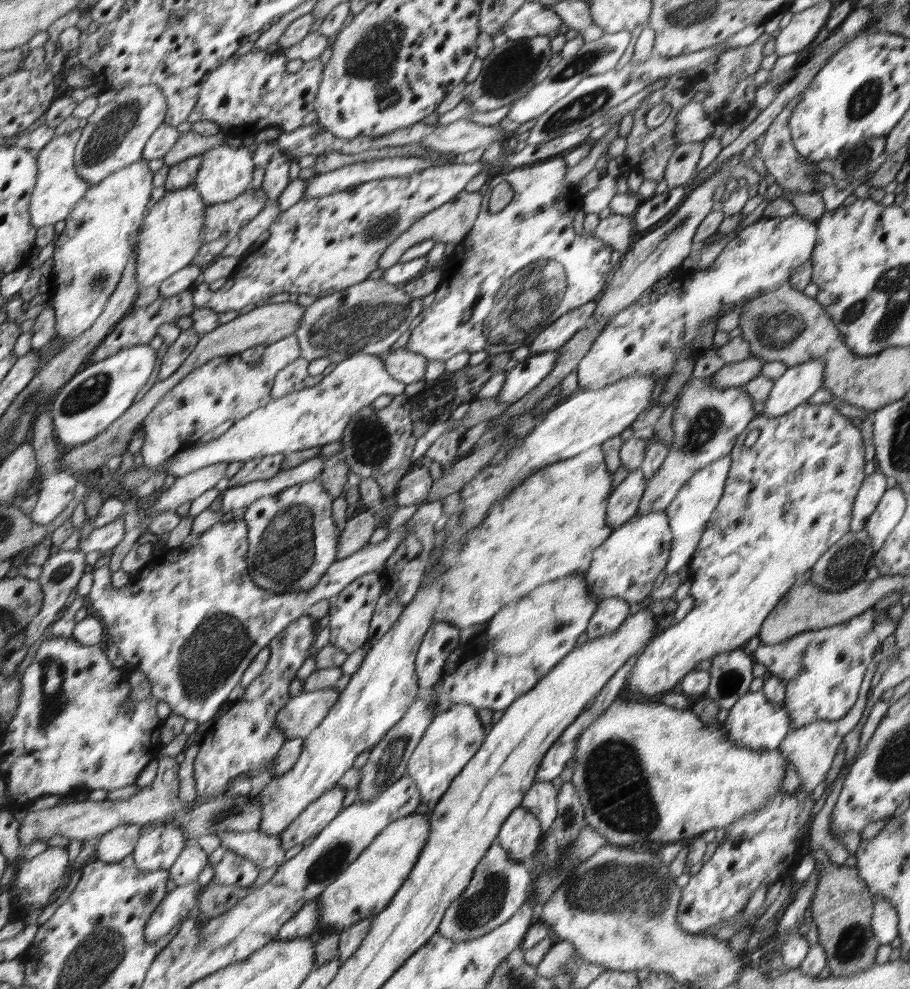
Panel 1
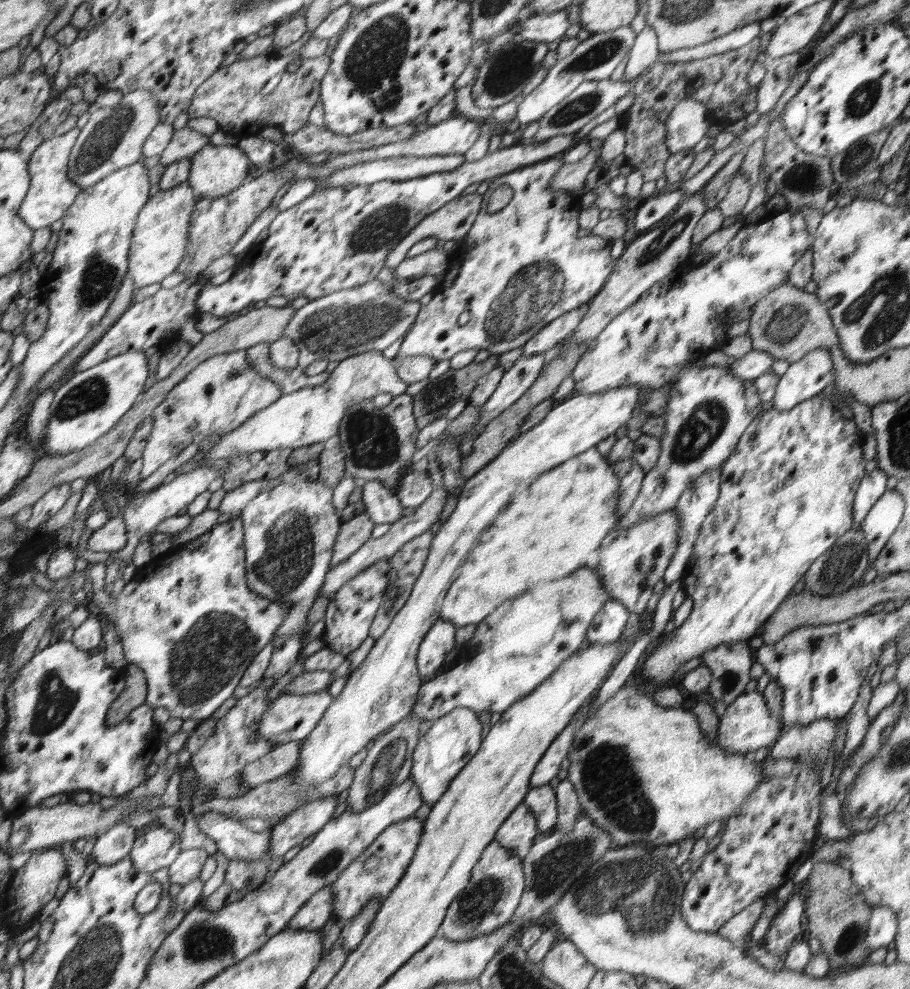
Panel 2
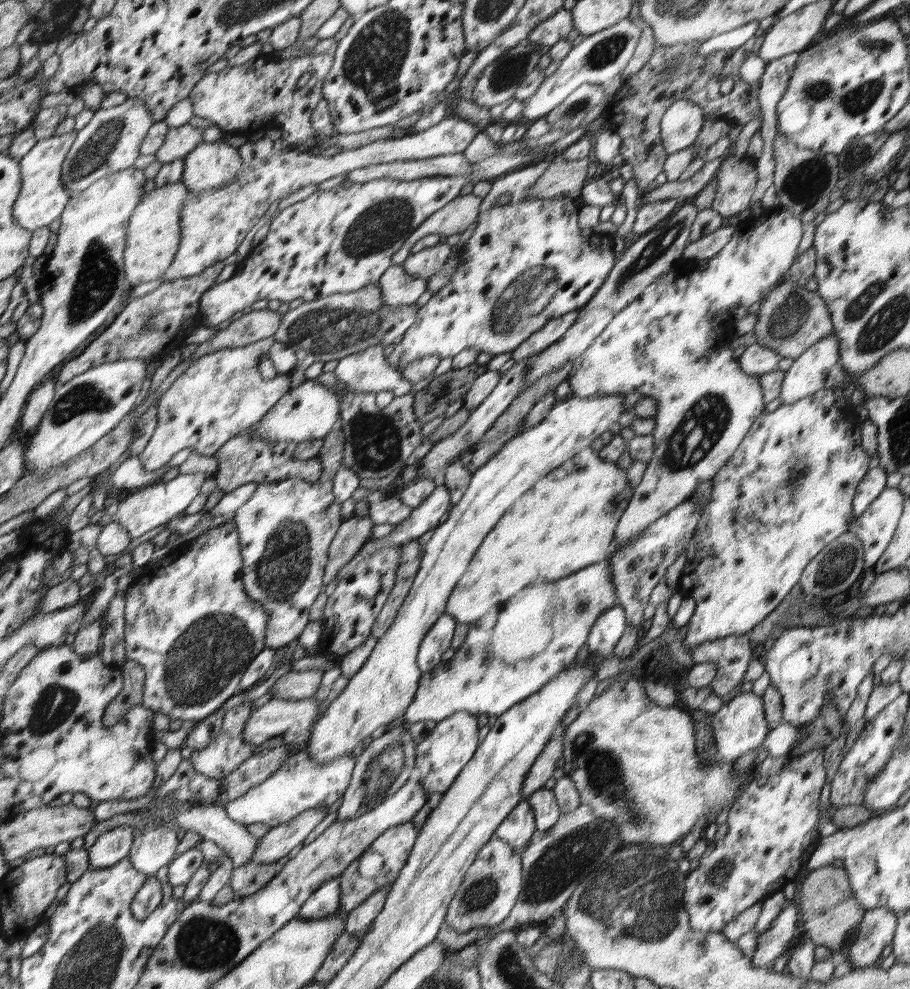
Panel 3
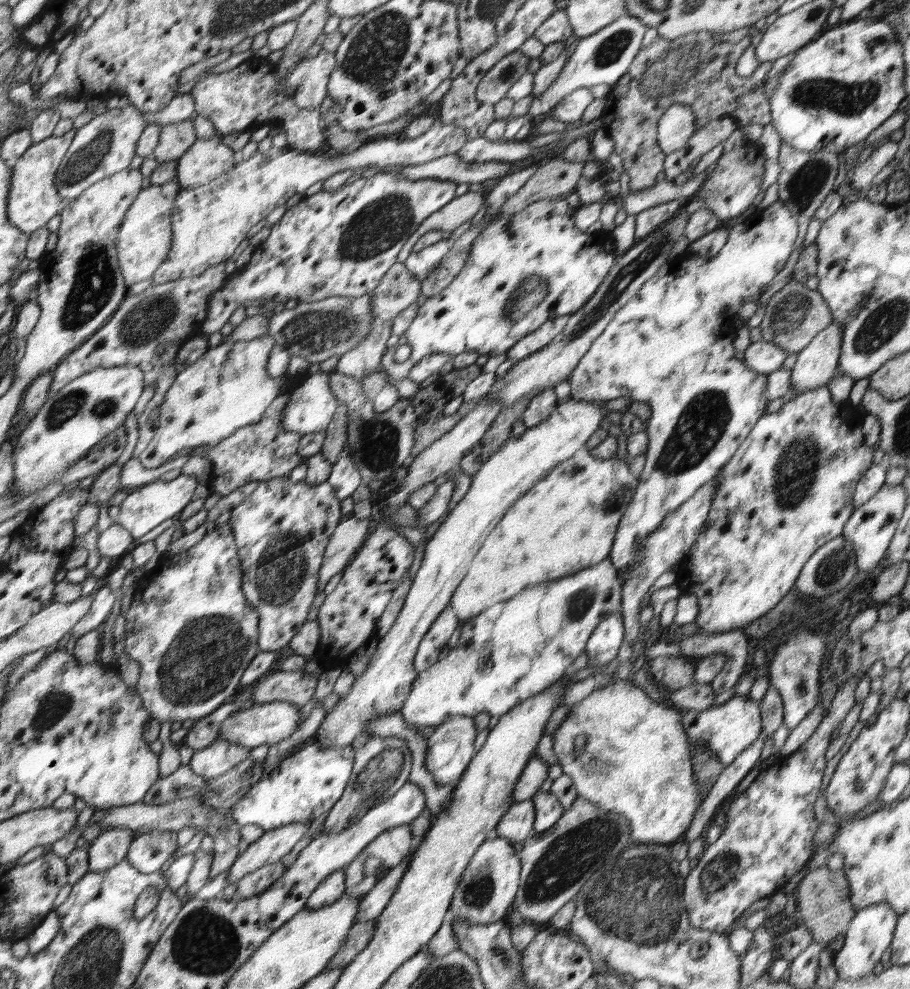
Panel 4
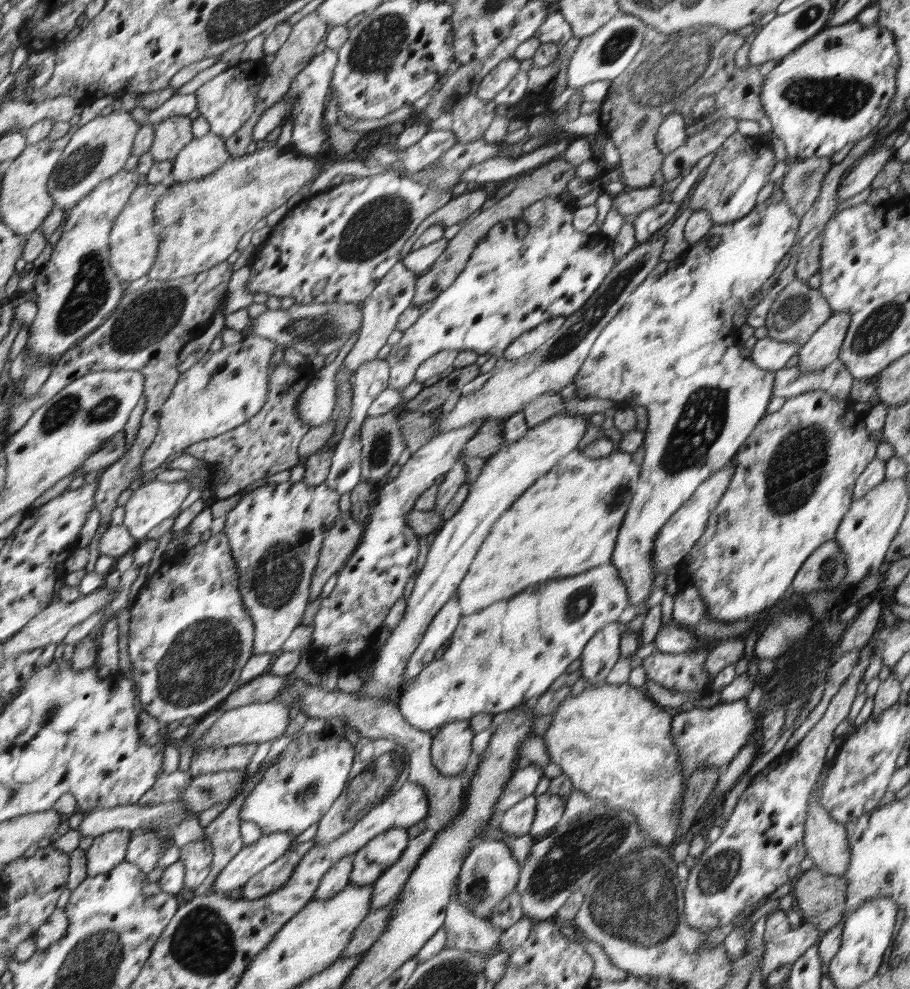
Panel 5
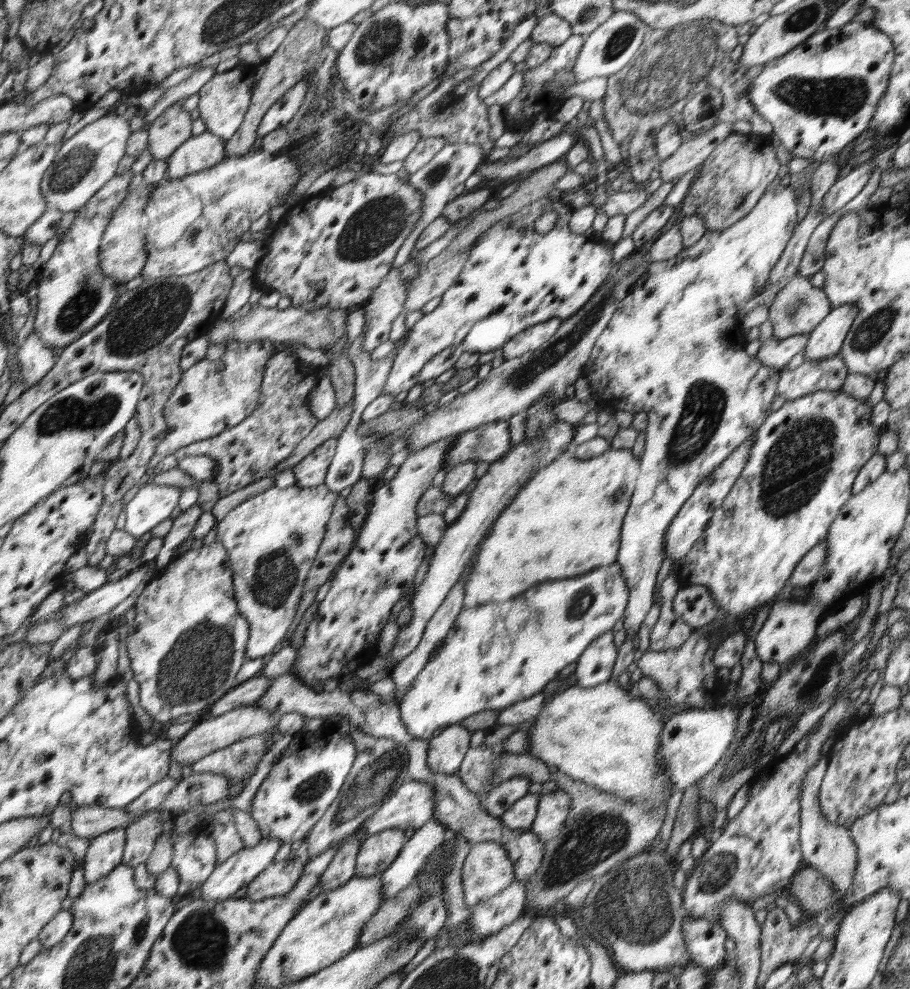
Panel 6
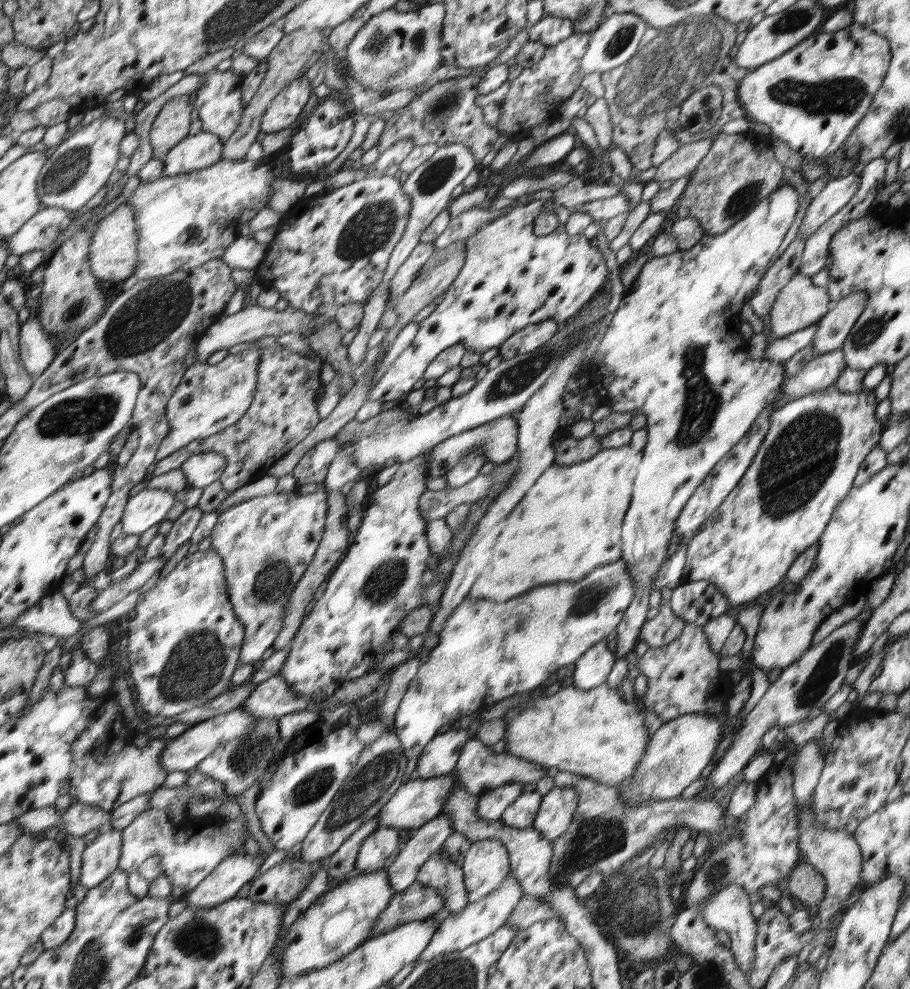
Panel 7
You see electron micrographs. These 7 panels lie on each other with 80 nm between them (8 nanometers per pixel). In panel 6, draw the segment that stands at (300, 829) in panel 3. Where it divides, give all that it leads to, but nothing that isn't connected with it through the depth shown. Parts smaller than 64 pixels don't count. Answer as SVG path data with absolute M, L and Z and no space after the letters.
M262 839L256 846L232 854L199 886L199 900L216 902L233 897L242 886L273 865L274 856L283 845L278 839Z

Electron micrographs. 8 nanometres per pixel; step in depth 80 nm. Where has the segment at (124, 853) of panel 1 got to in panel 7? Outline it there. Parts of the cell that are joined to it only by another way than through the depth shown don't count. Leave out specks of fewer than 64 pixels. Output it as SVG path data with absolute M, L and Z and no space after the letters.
M106 829L87 846L81 873L81 883L84 886L96 889L110 879L110 874L116 872L120 865L123 841L122 831Z

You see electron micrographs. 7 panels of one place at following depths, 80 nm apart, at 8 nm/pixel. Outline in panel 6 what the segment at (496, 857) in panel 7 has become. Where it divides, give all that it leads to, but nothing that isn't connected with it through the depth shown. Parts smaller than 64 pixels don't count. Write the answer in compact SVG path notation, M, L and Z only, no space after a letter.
M482 842L473 845L462 864L461 880L465 904L471 908L492 900L517 881L516 864L509 858L509 852L498 842Z

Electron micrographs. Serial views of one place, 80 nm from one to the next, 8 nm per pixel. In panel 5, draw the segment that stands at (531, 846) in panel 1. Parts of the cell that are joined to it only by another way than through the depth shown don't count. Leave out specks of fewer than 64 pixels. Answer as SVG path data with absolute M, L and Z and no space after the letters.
M534 795L526 797L524 801L517 802L513 808L501 814L498 830L504 834L524 836L529 834L536 820L537 798Z

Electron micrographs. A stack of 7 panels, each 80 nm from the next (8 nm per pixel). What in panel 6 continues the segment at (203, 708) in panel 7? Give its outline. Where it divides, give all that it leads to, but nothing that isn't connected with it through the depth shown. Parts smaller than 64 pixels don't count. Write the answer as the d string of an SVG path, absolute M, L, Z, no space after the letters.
M258 675L246 680L236 690L232 689L222 696L209 710L208 716L217 717L235 708L254 704L269 689L272 679Z

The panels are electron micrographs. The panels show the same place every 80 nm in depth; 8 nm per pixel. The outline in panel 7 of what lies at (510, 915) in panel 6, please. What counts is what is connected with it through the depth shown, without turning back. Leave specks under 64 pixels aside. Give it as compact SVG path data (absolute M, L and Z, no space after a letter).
M512 872L505 881L502 881L498 890L494 890L489 897L482 898L481 901L468 903L460 914L450 915L445 918L434 932L434 936L429 940L424 952L417 958L416 963L433 961L433 958L452 952L453 950L464 950L468 945L481 941L490 933L498 930L505 924L506 919L514 912L516 904L522 900L524 891L520 883L513 878Z

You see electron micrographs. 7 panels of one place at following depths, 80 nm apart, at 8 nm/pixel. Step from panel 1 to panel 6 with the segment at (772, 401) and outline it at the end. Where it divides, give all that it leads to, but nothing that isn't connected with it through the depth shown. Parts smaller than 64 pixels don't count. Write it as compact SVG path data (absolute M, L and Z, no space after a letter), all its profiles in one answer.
M850 304L832 308L829 316L808 334L804 362L820 362L839 354L858 311L856 305Z

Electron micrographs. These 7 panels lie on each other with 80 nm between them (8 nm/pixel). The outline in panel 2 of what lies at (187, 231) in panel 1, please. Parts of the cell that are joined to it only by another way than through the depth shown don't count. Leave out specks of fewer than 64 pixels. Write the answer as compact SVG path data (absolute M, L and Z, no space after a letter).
M183 183L172 190L160 190L139 210L127 262L129 277L134 281L136 290L161 283L188 256L188 229L198 200L199 196L194 195L193 188Z

